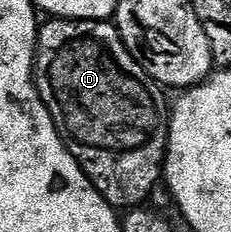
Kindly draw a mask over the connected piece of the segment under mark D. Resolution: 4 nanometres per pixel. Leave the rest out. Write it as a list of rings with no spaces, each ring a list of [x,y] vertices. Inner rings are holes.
[[[50,17],[49,23],[42,25],[37,31],[37,61],[35,63],[35,81],[37,90],[41,94],[41,99],[45,101],[45,106],[51,112],[53,122],[57,125],[57,130],[61,134],[61,139],[65,142],[65,147],[72,152],[75,160],[83,168],[83,172],[93,182],[93,187],[98,190],[103,197],[108,200],[115,208],[141,208],[153,194],[157,182],[162,181],[165,168],[165,149],[169,143],[169,123],[166,111],[161,111],[157,107],[157,102],[153,99],[153,94],[136,78],[133,74],[125,71],[124,62],[134,61],[133,53],[125,47],[125,41],[121,39],[121,33],[117,31],[116,25],[112,21],[103,22],[77,22],[74,18],[55,18]]]

